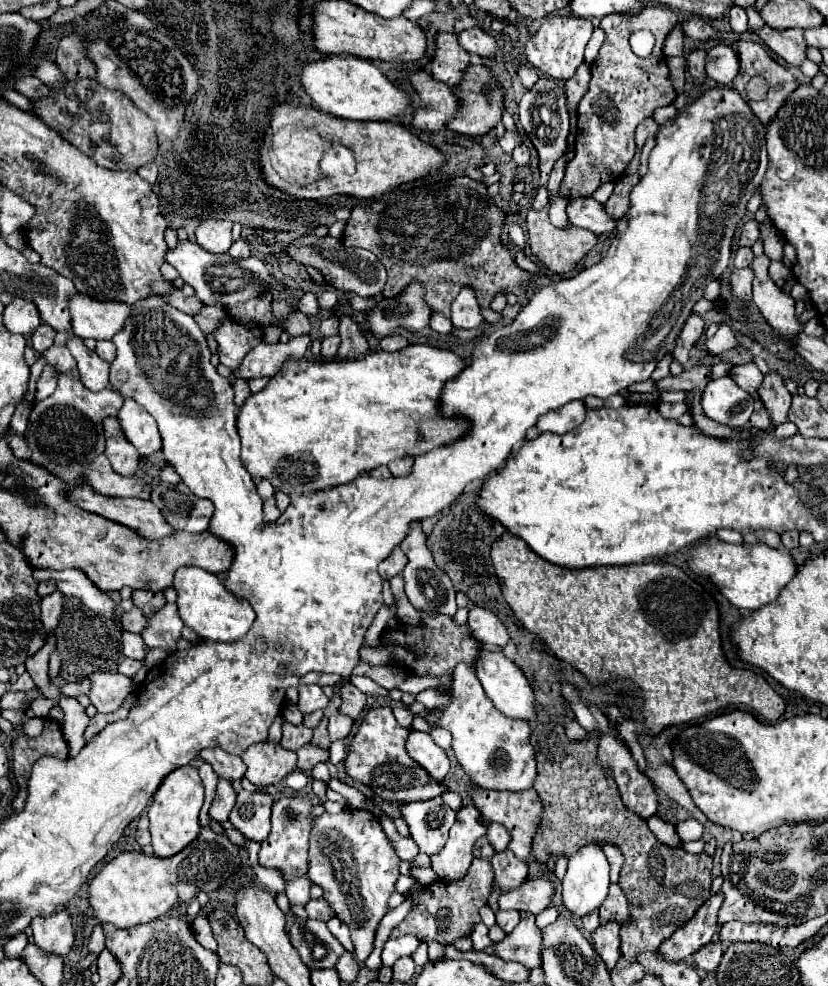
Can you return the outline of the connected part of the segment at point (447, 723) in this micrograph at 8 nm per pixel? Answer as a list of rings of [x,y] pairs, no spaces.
[[[458,664],[454,670],[454,690],[450,704],[434,708],[424,716],[430,724],[440,724],[452,732],[454,756],[478,788],[522,792],[534,786],[536,778],[536,752],[530,744],[530,726],[524,720],[504,716],[494,708],[494,702],[486,696],[474,668]]]

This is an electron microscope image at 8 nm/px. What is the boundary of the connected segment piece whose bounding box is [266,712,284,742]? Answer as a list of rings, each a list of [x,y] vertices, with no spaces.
[[[282,712],[276,716],[276,720],[272,722],[272,726],[270,726],[270,734],[268,734],[268,738],[266,738],[266,742],[270,740],[270,742],[280,742],[280,738],[282,738],[282,726],[284,726],[284,716],[282,716]]]

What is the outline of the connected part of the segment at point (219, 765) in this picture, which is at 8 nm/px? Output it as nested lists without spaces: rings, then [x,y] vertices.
[[[208,748],[200,750],[200,758],[210,762],[218,776],[228,776],[230,780],[238,780],[246,772],[246,764],[236,754],[228,754],[222,748]]]

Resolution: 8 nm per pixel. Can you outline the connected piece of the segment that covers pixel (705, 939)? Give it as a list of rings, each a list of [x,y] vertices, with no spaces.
[[[722,892],[710,896],[702,904],[702,908],[694,914],[694,920],[678,928],[678,932],[674,932],[674,936],[670,936],[670,940],[666,940],[658,948],[662,950],[662,956],[666,956],[666,960],[674,960],[674,962],[686,960],[698,948],[712,942],[714,934],[718,932],[718,910],[720,910],[722,898],[724,898]]]

